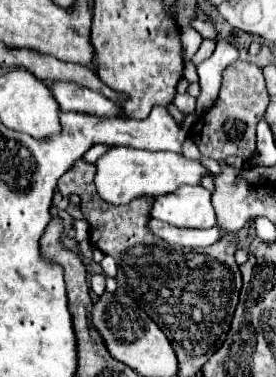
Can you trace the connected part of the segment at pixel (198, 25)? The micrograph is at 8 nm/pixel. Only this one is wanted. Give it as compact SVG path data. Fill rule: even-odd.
M196 18L193 20L191 27L198 31L203 39L214 39L216 37L216 29L214 29L211 23L206 23Z

